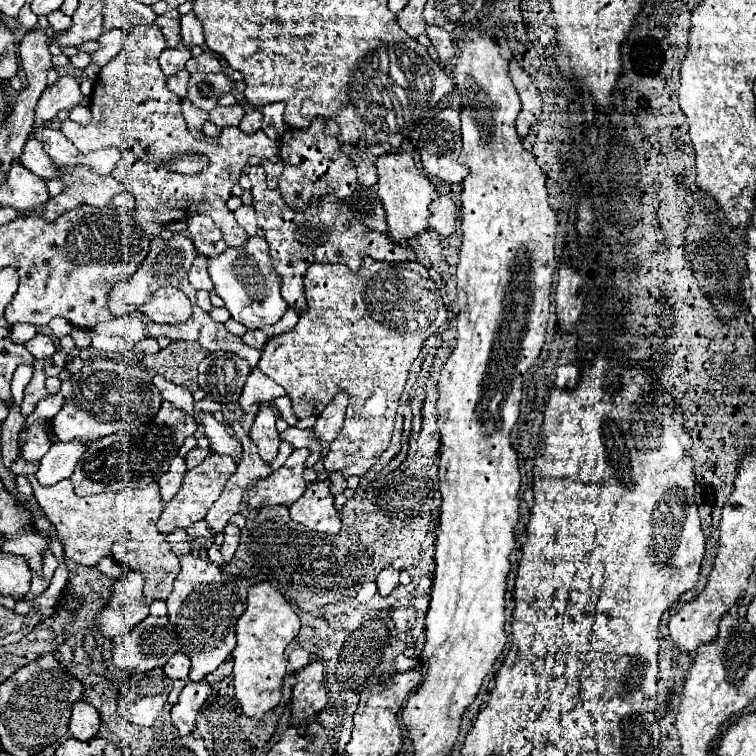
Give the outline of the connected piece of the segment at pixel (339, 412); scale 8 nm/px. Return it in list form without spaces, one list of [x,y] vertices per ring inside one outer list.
[[[339,392],[335,396],[335,400],[323,410],[323,414],[317,418],[315,424],[315,440],[319,442],[319,452],[325,454],[329,444],[337,438],[337,434],[343,428],[343,420],[345,420],[345,410],[347,410],[347,394]]]

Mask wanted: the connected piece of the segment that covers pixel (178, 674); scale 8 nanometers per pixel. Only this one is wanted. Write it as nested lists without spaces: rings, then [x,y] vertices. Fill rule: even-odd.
[[[175,652],[169,662],[165,664],[165,674],[175,680],[175,678],[187,678],[189,676],[189,668],[191,668],[191,662],[189,658],[183,654],[183,652]]]

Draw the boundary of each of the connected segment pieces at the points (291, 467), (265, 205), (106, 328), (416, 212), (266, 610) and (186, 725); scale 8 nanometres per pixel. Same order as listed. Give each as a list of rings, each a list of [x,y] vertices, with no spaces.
[[[305,448],[293,450],[293,454],[287,458],[287,462],[275,470],[271,476],[257,480],[253,488],[249,490],[249,506],[251,508],[263,508],[263,506],[289,506],[293,504],[301,494],[305,494],[307,484],[303,480],[305,470],[305,458],[309,452]]]
[[[249,166],[247,176],[253,182],[251,206],[255,208],[255,214],[257,214],[257,226],[265,232],[265,240],[271,246],[273,268],[283,278],[281,296],[285,298],[287,306],[293,308],[297,314],[301,314],[307,308],[307,302],[303,296],[303,276],[307,268],[315,262],[323,262],[323,264],[341,262],[351,270],[359,270],[365,256],[373,260],[385,260],[385,262],[415,260],[415,252],[411,246],[395,244],[393,240],[389,240],[389,236],[369,230],[367,226],[353,220],[353,212],[349,212],[349,206],[337,196],[325,194],[317,200],[309,200],[309,204],[299,212],[299,210],[293,210],[289,204],[285,204],[285,198],[281,196],[279,190],[265,188],[263,166]]]
[[[121,316],[111,322],[99,324],[97,328],[91,330],[91,336],[93,336],[91,346],[103,352],[127,352],[139,340],[149,338],[147,324],[131,316]]]
[[[407,152],[381,154],[375,160],[375,166],[379,172],[377,192],[379,192],[379,198],[387,212],[389,236],[395,242],[403,242],[403,240],[409,240],[409,238],[421,234],[429,224],[429,206],[433,202],[435,184],[429,182],[429,178],[421,174],[421,170],[415,166],[411,154],[407,154]]]
[[[259,582],[249,588],[247,610],[237,622],[237,648],[233,650],[233,680],[235,696],[247,716],[263,718],[281,700],[285,678],[285,648],[299,632],[299,616],[289,602],[271,584]]]
[[[187,682],[187,686],[179,694],[179,702],[171,708],[171,720],[177,726],[181,736],[187,736],[195,730],[195,718],[203,702],[211,696],[211,686],[201,682]]]

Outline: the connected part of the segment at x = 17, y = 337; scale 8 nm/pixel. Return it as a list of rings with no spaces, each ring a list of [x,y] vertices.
[[[15,324],[15,326],[11,328],[11,340],[13,340],[15,344],[25,344],[25,342],[31,340],[35,334],[37,334],[37,328],[35,328],[35,326]]]

